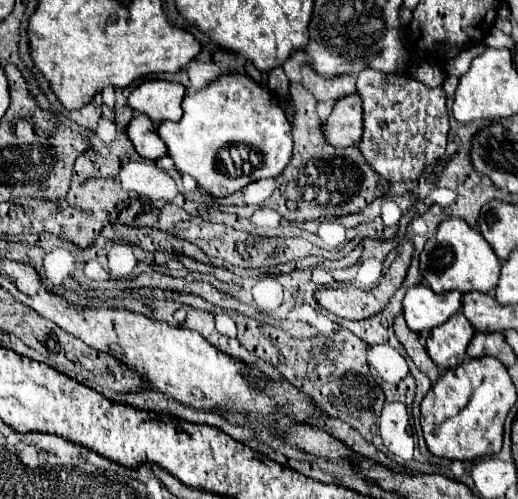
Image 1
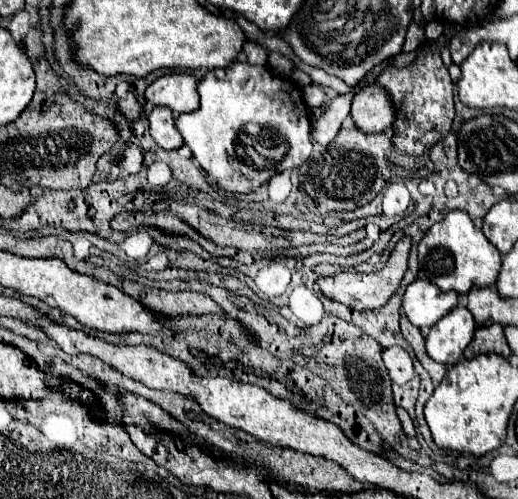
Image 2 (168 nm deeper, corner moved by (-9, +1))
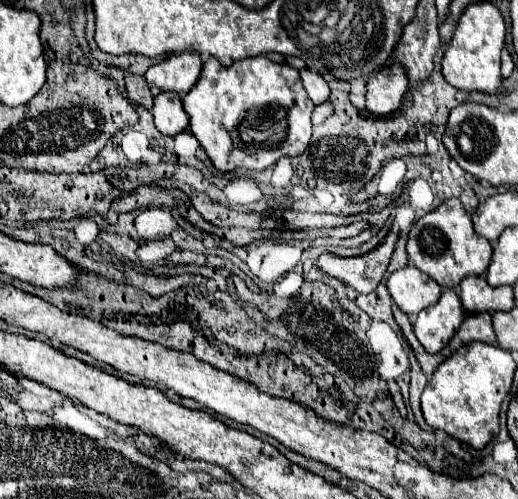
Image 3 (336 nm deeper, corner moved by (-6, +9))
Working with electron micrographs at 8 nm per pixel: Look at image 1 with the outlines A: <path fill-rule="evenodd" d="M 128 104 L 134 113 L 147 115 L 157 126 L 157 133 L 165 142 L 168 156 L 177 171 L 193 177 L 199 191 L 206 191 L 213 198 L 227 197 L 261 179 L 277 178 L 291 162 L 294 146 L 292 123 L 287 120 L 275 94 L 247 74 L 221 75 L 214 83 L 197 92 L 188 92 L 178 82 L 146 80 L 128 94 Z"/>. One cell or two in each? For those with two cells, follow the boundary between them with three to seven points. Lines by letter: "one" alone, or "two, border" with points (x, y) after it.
A: two, border (187, 91), (181, 101), (180, 118), (177, 120), (163, 120), (158, 126)

